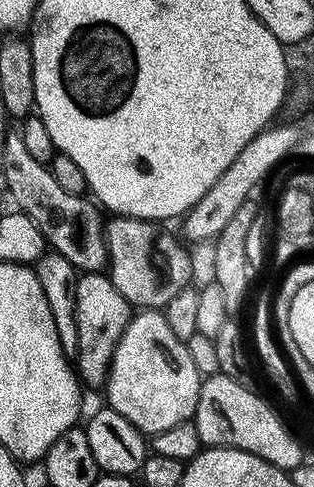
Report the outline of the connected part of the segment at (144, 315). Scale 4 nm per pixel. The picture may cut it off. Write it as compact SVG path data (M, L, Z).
M142 309L130 317L123 336L117 342L103 390L109 393L108 409L131 420L131 424L135 424L142 434L152 436L167 428L175 428L175 424L180 422L190 421L196 415L202 381L203 375L195 368L188 345L181 342L175 332L171 332L171 324L165 319L164 313L160 309Z

